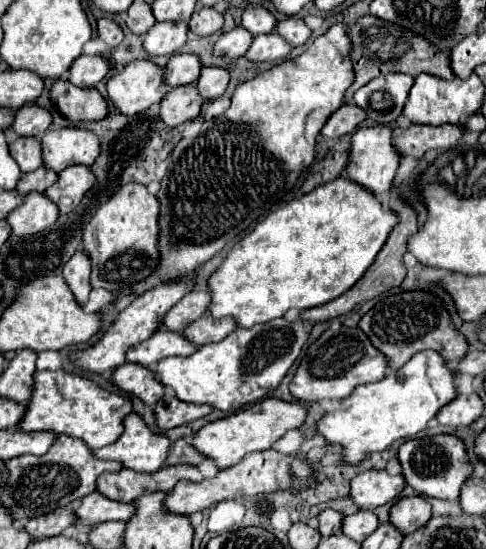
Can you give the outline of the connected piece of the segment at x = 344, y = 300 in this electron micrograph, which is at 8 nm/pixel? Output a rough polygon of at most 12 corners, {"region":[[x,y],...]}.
{"region":[[392,188],[390,208],[400,222],[386,246],[346,294],[304,310],[316,324],[400,286],[408,238],[418,214]]}

